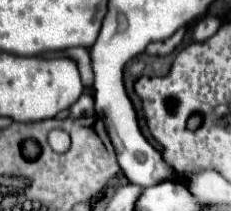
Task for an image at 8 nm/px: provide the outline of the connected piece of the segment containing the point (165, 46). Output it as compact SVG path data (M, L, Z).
M183 27L183 29L175 31L175 35L171 35L169 39L159 41L159 43L151 43L151 45L147 47L147 53L149 53L149 55L169 55L169 53L173 53L173 51L179 47L179 43L183 41L185 31L187 31L187 29Z

